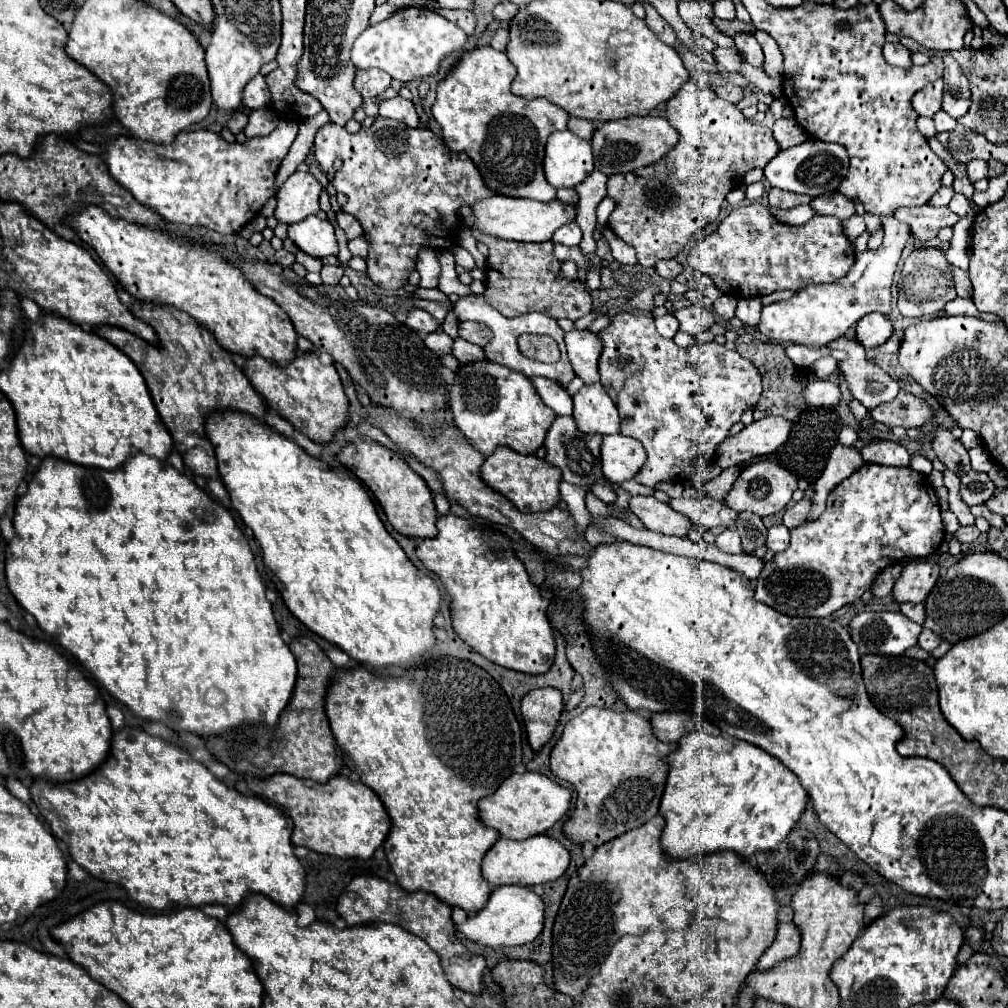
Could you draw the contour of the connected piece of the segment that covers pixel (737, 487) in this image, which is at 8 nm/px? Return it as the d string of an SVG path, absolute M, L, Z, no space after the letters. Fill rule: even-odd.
M763 460L763 462L749 464L741 470L737 482L733 484L733 488L725 500L725 504L733 510L749 510L749 512L755 512L755 514L765 518L765 516L783 512L789 506L791 494L795 490L797 490L797 478L791 472L781 468L777 462Z

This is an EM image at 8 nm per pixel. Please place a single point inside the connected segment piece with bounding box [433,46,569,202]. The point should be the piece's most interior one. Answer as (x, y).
(505, 135)

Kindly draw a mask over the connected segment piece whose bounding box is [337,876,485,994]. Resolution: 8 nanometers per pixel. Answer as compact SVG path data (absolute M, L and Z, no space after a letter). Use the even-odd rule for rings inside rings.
M357 876L351 880L351 884L345 888L345 892L339 896L337 912L347 922L347 926L357 924L371 924L371 922L391 922L397 924L411 934L417 934L423 938L439 956L443 970L449 978L449 982L471 994L481 994L485 990L483 986L483 970L485 970L485 958L471 954L455 936L455 924L451 920L451 906L443 904L435 896L427 892L407 892L397 884L389 884L383 878L377 876Z

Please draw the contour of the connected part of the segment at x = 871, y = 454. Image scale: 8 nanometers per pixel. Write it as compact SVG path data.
M881 440L861 450L865 462L869 464L883 464L883 466L909 466L911 454L901 442Z

